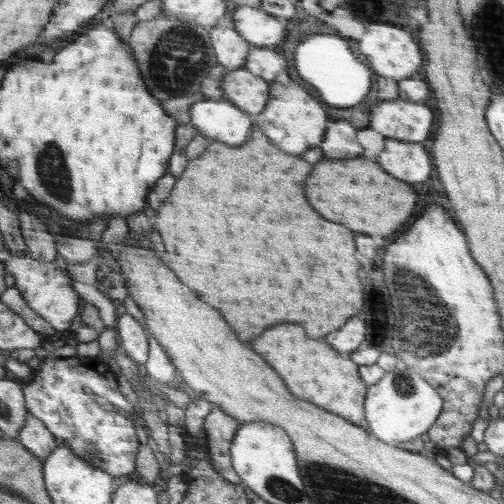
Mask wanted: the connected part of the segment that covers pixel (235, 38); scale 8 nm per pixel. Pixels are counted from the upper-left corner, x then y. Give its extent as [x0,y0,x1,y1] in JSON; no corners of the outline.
[210,25,252,71]

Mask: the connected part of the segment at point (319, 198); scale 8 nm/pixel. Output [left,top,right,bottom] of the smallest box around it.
[308,158,418,236]

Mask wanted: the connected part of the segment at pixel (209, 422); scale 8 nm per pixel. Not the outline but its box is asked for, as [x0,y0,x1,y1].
[204,405,242,484]

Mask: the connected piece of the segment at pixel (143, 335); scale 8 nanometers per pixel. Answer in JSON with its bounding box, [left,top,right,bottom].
[115,312,149,366]

